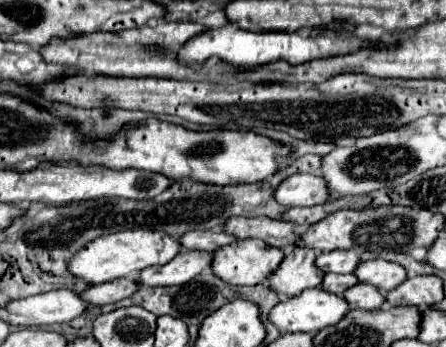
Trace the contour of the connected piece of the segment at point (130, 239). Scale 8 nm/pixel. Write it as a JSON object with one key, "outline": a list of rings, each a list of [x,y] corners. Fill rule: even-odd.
{"outline":[[[145,228],[121,230],[115,234],[99,236],[99,238],[95,238],[95,242],[89,242],[87,246],[83,246],[83,250],[79,250],[79,254],[75,254],[75,258],[71,260],[69,270],[71,270],[71,274],[83,278],[89,284],[101,284],[101,282],[109,282],[115,278],[123,278],[123,276],[131,278],[149,266],[167,264],[181,250],[183,250],[181,242],[171,238],[165,232],[145,230]]]}

